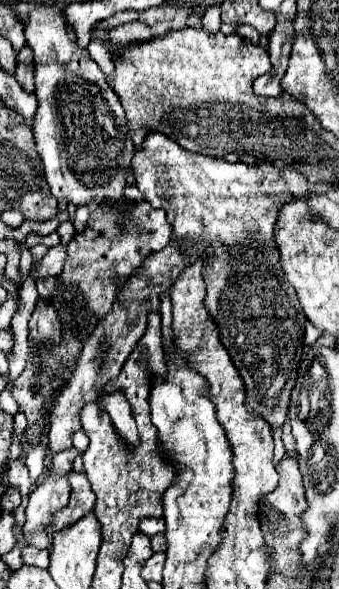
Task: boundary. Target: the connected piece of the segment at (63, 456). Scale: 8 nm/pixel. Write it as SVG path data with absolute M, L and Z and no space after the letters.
M70 448L70 450L64 450L64 452L60 452L60 454L56 454L54 458L52 458L52 462L50 462L50 474L54 472L54 474L66 474L66 472L70 472L72 470L72 460L76 458L76 456L80 456L80 450L78 448Z

